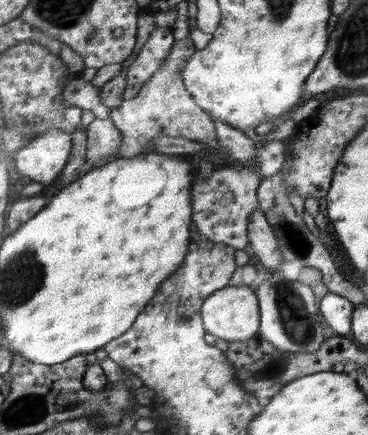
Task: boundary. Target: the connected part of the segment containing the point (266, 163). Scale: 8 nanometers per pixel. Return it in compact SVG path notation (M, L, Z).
M272 140L256 149L256 163L254 165L250 165L250 167L244 165L244 169L240 169L240 171L224 165L216 167L212 175L205 179L194 168L196 183L192 184L192 221L194 221L197 231L208 236L212 241L222 242L227 246L236 246L236 249L240 250L249 250L248 218L258 208L256 191L262 179L280 172L282 165L284 165L284 159L286 159L285 152L286 147L283 141Z

